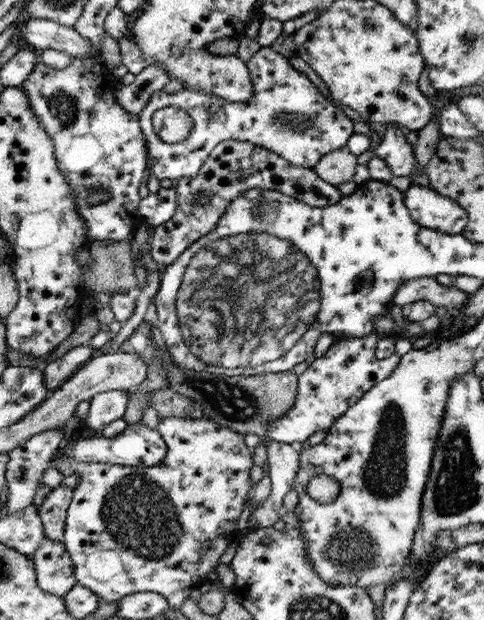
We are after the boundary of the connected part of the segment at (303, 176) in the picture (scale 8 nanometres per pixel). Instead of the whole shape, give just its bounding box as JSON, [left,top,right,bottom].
[150,141,343,268]

